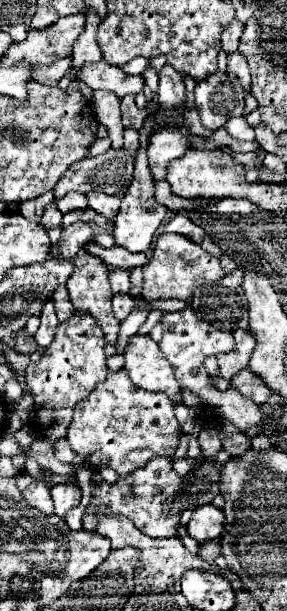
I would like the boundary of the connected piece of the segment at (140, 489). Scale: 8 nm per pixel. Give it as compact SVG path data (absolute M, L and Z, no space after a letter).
M154 456L152 460L148 460L144 468L128 476L120 476L118 482L114 484L108 484L108 482L92 484L92 500L86 506L86 512L82 516L82 526L84 530L94 532L98 524L96 512L108 510L110 514L130 518L134 526L142 530L144 534L148 534L150 538L168 538L168 536L178 538L180 512L172 512L172 506L176 500L176 492L180 492L180 484L182 484L182 478L174 472L172 460L164 456Z

